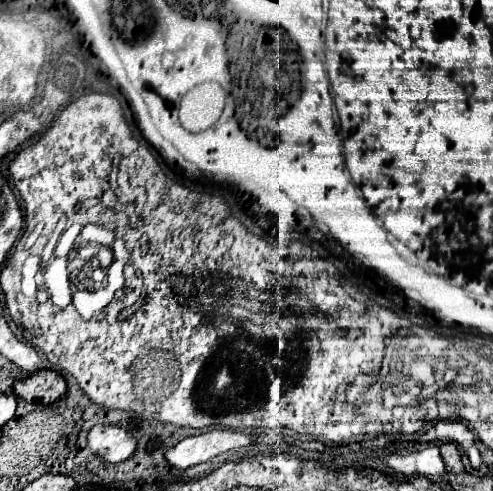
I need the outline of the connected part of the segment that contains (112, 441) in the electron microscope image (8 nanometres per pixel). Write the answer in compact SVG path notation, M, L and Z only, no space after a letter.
M112 425L92 427L86 441L88 449L108 463L126 461L136 449L136 439L130 437L124 429Z

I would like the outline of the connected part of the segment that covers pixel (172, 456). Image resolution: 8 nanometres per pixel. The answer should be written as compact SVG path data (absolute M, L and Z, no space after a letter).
M214 429L208 433L192 435L176 443L174 447L168 447L164 451L164 459L168 465L178 469L188 469L192 465L210 461L212 457L250 445L252 439L248 433L232 431L232 429Z

